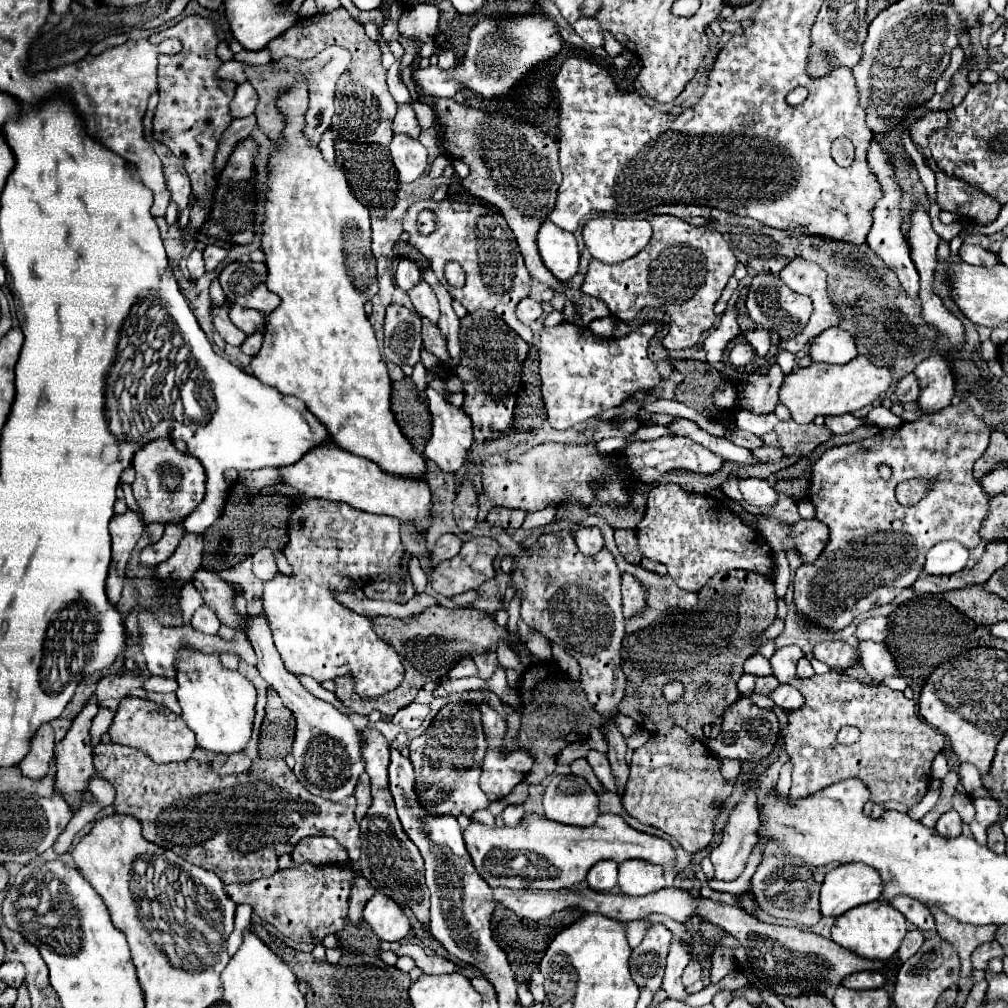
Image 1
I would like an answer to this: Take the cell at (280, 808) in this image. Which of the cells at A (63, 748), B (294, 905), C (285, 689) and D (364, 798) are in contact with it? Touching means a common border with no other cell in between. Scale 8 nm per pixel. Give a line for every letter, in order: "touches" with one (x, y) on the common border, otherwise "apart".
A: touches (93, 760)
B: touches (253, 879)
C: touches (315, 793)
D: touches (354, 810)

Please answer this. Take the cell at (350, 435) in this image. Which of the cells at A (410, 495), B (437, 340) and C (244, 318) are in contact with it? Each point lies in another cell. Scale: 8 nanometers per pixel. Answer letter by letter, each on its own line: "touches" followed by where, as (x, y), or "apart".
A: touches (375, 463)
B: apart
C: touches (268, 326)

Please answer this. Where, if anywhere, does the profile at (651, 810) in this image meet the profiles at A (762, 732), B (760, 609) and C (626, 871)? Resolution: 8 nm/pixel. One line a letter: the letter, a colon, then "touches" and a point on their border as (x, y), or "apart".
A: touches (711, 752)
B: touches (682, 729)
C: apart

